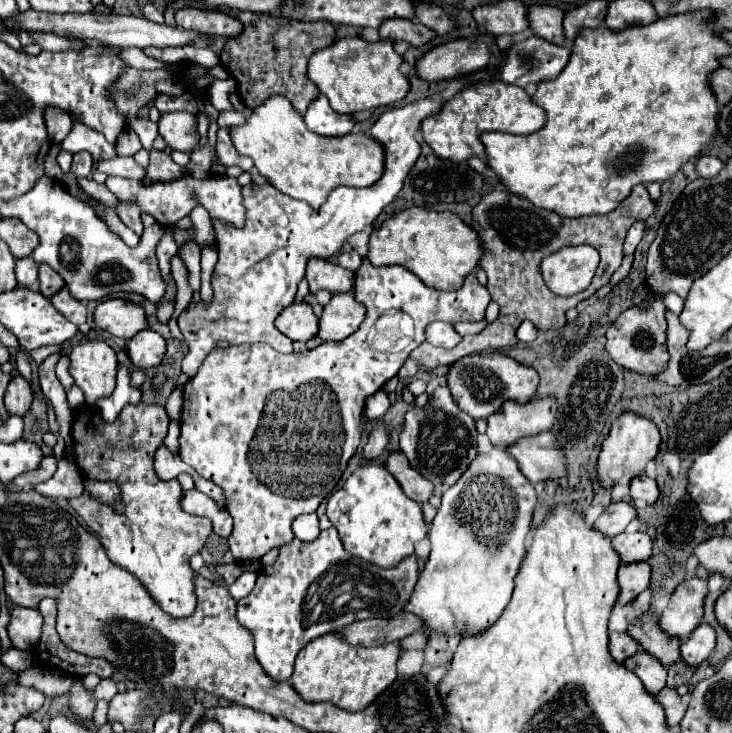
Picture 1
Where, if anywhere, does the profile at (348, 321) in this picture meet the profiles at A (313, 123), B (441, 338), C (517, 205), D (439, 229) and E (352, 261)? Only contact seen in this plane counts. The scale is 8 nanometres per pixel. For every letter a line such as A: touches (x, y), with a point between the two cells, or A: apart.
A: apart
B: apart
C: apart
D: apart
E: apart

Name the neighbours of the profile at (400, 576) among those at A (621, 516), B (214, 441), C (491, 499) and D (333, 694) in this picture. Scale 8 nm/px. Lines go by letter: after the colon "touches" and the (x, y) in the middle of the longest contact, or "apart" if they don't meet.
A: apart
B: touches (287, 543)
C: touches (412, 591)
D: touches (305, 645)

